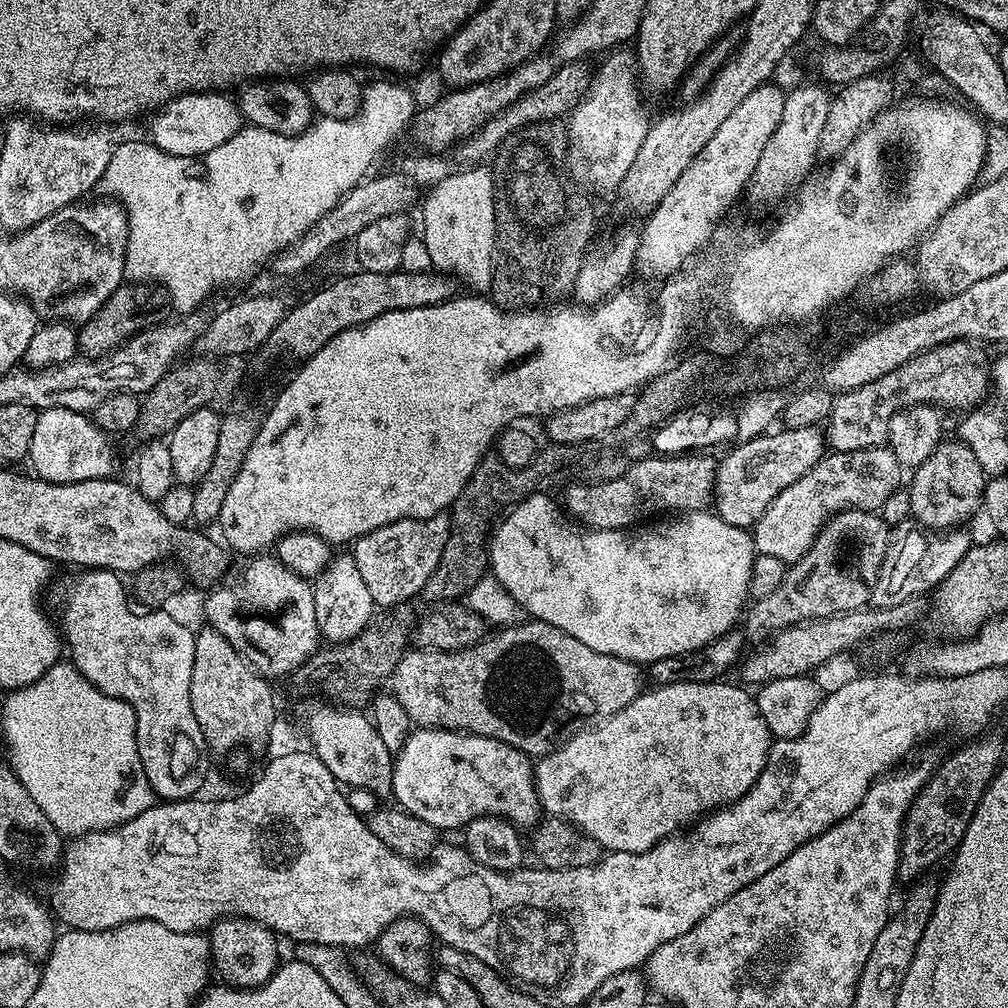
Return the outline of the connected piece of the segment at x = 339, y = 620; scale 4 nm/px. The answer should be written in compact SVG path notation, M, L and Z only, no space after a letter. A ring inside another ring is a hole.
M350 554L333 555L324 573L316 577L312 593L314 618L318 618L318 630L325 641L342 644L346 640L352 640L374 619L370 590L366 587L362 574L358 574L358 562Z

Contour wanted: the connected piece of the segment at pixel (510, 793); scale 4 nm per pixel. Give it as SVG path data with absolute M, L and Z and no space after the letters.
M417 727L409 733L400 752L394 756L392 796L395 803L404 811L422 818L422 822L434 826L437 830L460 830L479 816L501 816L503 820L515 824L517 829L528 830L542 816L540 799L536 796L533 757L527 756L525 752L506 742L498 742L485 736L474 736L470 732L457 732L451 728Z

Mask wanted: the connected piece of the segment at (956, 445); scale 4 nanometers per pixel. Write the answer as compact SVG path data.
M959 438L945 439L934 451L911 473L912 485L907 485L909 494L909 510L911 519L924 530L956 530L961 527L963 520L968 520L972 515L979 513L982 508L981 500L984 494L986 473L984 467L974 458L970 446L966 446Z

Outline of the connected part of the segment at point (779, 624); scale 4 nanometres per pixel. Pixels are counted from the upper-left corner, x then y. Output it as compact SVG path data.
M845 508L829 515L804 557L785 571L778 590L747 609L743 631L751 639L753 636L753 641L764 642L783 628L865 607L871 601L872 587L876 585L889 539L890 528L875 511Z

